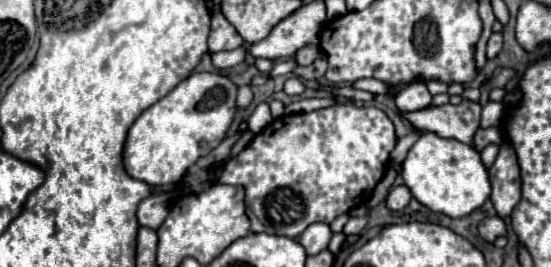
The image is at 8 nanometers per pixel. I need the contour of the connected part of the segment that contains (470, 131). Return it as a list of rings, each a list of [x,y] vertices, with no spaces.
[[[462,100],[462,104],[424,108],[414,114],[404,114],[414,128],[436,132],[442,138],[454,138],[464,144],[472,144],[476,130],[480,128],[480,104]]]

